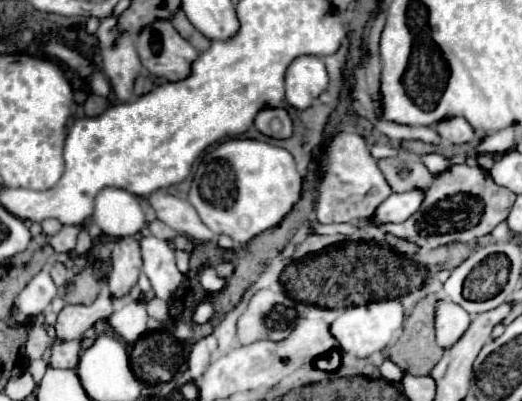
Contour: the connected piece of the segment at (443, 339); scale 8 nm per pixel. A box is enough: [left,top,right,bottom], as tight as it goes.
[434,300,470,348]

